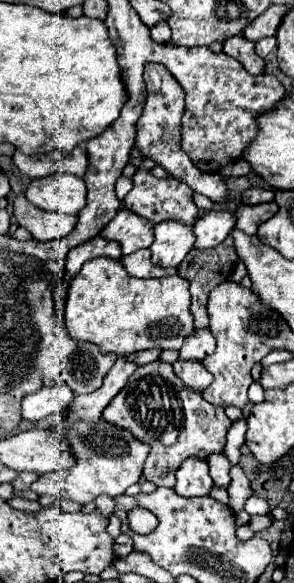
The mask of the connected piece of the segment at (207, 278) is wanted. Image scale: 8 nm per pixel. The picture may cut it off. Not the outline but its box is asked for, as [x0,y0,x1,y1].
[178,236,238,328]

